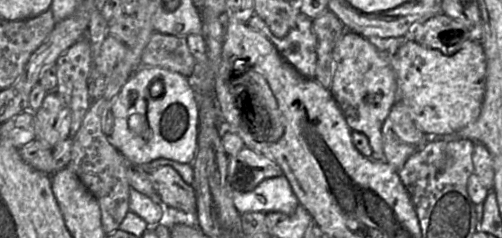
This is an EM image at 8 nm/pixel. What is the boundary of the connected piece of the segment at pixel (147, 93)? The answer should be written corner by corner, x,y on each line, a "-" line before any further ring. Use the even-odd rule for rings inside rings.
142,66
124,84
112,105
114,124
109,142
128,161
145,165
158,158
192,164
198,145
199,118
197,96
188,78
169,69

